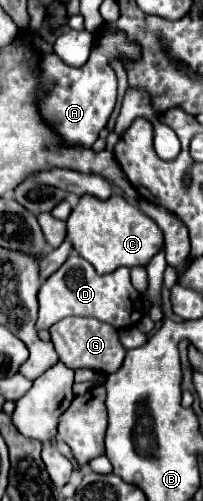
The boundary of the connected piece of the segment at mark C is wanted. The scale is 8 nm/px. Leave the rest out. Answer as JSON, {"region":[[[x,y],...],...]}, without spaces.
{"region":[[[84,194],[68,216],[66,230],[74,250],[86,258],[98,274],[114,272],[120,266],[146,266],[150,258],[162,250],[162,232],[158,224],[118,194],[112,194],[108,200]]]}

